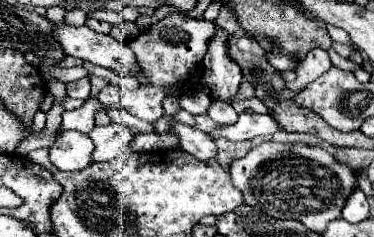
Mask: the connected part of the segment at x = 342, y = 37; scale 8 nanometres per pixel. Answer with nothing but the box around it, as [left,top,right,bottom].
[327,25,354,48]

